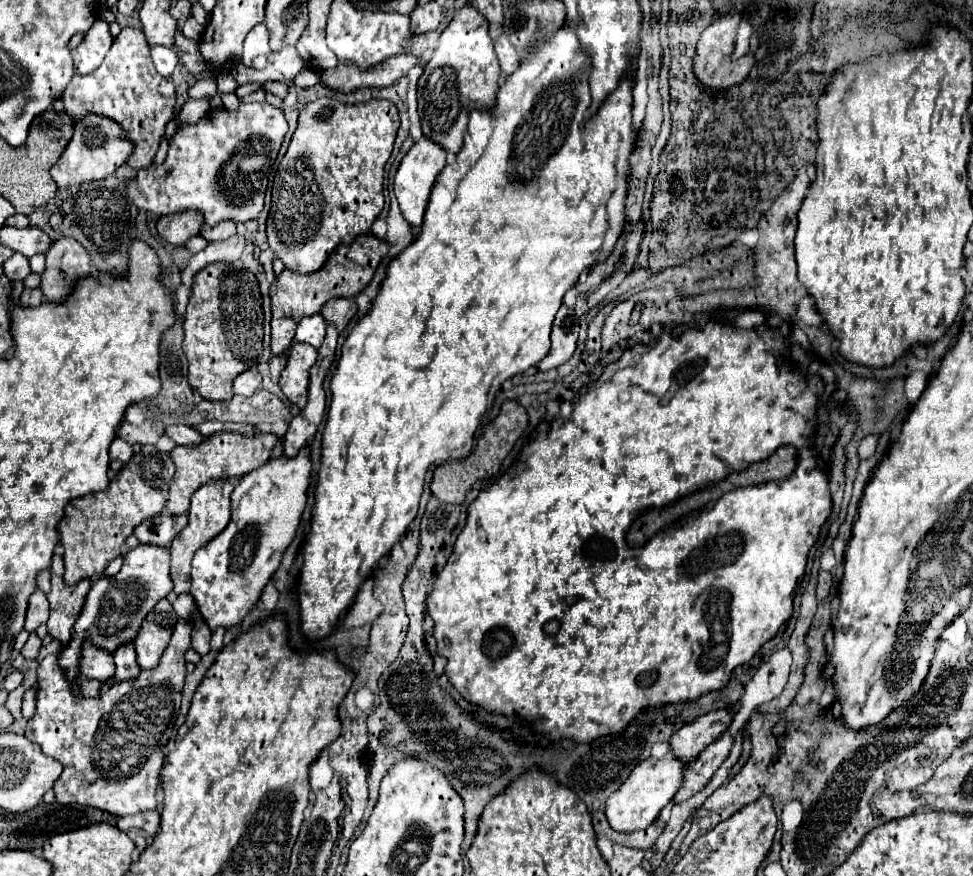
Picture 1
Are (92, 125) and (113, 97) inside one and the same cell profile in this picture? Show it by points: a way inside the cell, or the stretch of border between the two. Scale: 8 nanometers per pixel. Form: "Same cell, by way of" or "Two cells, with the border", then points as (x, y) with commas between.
Two cells, with the border (75, 121), (83, 120), (86, 116), (92, 114), (105, 116), (117, 122), (124, 131), (125, 137), (130, 141)

